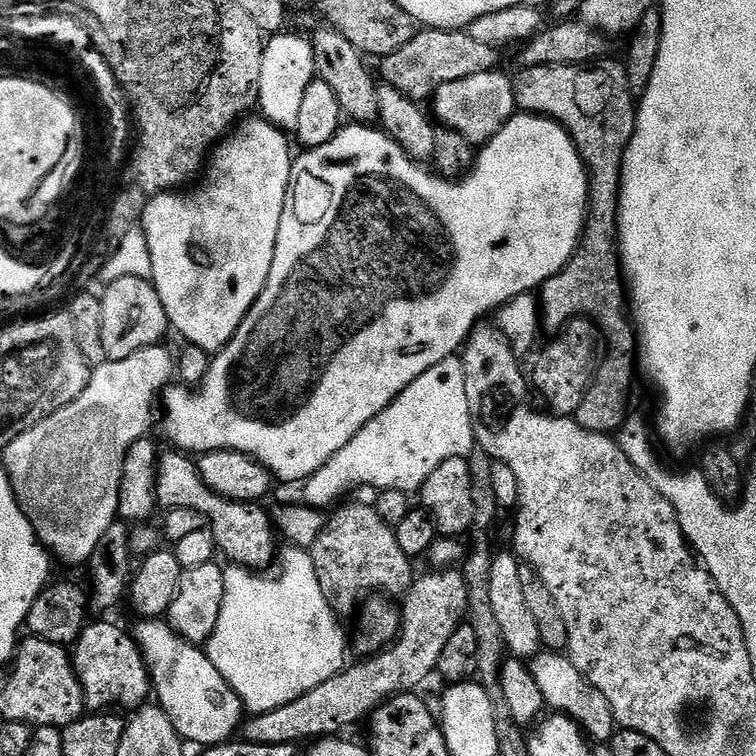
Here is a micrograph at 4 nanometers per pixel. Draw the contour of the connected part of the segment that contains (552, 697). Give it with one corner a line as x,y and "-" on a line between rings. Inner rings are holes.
544,650
531,661
530,667
534,674
534,682
538,682
539,688
542,689
542,698
549,709
570,717
593,740
611,741
618,725
614,718
614,710
610,710
610,702
606,702
602,690
598,690
572,665
567,655
556,650

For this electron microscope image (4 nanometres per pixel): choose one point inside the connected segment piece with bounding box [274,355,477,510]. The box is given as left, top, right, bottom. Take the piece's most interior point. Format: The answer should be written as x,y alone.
429,423

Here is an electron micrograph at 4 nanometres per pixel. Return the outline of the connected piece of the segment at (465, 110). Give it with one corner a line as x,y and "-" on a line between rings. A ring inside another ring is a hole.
500,70
474,74
474,78
458,78
458,82
446,82
446,86
439,88
431,97
431,104
435,119
443,127
462,134
462,138
474,146
487,144
494,134
498,134
498,130
502,130
504,123
518,112
512,76
503,76

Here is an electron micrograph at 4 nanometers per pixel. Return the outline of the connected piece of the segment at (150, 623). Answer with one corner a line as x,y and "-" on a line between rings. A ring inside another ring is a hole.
163,619
140,620
137,625
134,628
136,645
152,675
155,699
160,699
158,706
170,718
176,733
199,746
222,744
233,739
245,719
246,709
226,678
218,674
207,651
183,640

